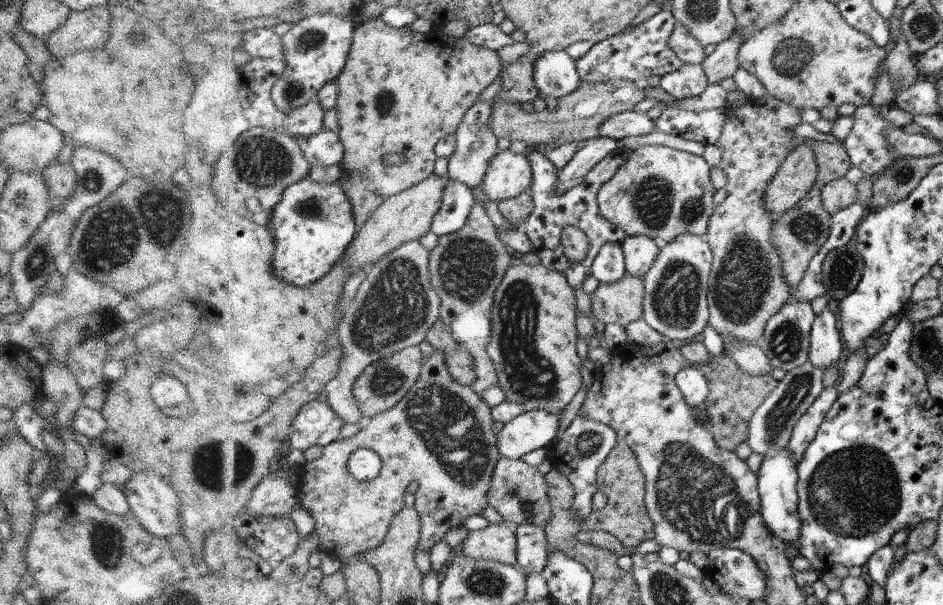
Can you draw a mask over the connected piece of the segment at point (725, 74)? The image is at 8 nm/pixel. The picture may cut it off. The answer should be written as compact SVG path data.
M741 30L735 32L732 37L718 44L716 50L701 63L709 83L718 83L732 77L738 70L737 55L743 43L743 34Z

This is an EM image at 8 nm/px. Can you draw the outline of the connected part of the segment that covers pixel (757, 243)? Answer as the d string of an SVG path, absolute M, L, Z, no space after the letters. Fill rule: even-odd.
M767 93L763 96L763 98L760 99L748 97L747 102L739 108L727 108L724 110L726 112L727 122L724 124L724 129L722 130L720 139L716 144L720 147L720 151L722 151L721 165L723 172L727 177L727 184L725 185L725 189L728 192L728 196L726 196L726 200L724 200L722 204L718 204L715 211L712 212L710 222L707 224L707 232L705 234L708 247L714 254L714 264L712 264L713 268L710 283L711 289L707 295L707 304L710 305L711 310L710 326L716 330L720 337L723 337L728 343L733 343L734 345L737 343L756 345L760 344L771 317L773 315L777 315L779 309L783 307L785 303L787 303L793 294L789 288L789 285L786 285L783 282L782 264L779 258L779 253L775 250L775 245L771 242L771 231L775 226L775 218L774 215L767 212L767 209L763 208L763 195L764 192L767 191L767 185L775 177L776 172L779 171L779 168L783 165L784 160L787 159L792 150L794 150L791 148L791 141L796 136L792 134L790 128L792 128L792 126L796 126L798 123L801 123L800 113L802 111L798 111L796 108L793 108L787 103L778 102L778 99L774 99Z

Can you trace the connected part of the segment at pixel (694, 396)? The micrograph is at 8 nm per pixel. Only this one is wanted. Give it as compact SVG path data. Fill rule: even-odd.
M694 365L686 366L676 374L675 382L686 403L693 410L697 423L710 421L704 406L706 397L709 394L709 385L700 370L697 370Z

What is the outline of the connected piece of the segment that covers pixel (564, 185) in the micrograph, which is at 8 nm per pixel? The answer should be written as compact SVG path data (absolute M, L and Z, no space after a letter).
M600 135L582 150L578 150L559 174L557 193L566 193L570 188L581 184L588 172L616 148L617 141L613 137Z

